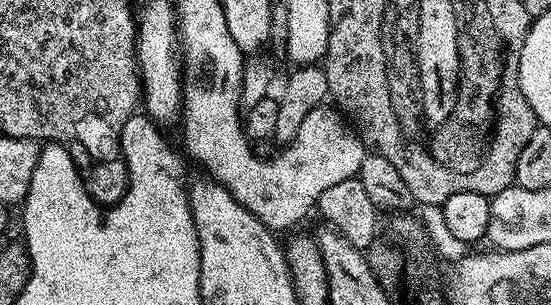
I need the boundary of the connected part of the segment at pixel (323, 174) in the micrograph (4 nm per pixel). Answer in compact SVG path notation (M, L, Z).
M335 106L310 110L298 134L287 141L285 148L288 149L284 153L272 156L276 164L270 163L268 158L264 158L264 168L256 164L256 158L252 164L240 164L240 168L228 164L224 176L216 181L230 195L236 192L233 198L273 230L292 228L299 220L306 219L308 211L319 205L322 194L326 194L330 186L353 179L359 173L366 155L364 142L355 127Z

